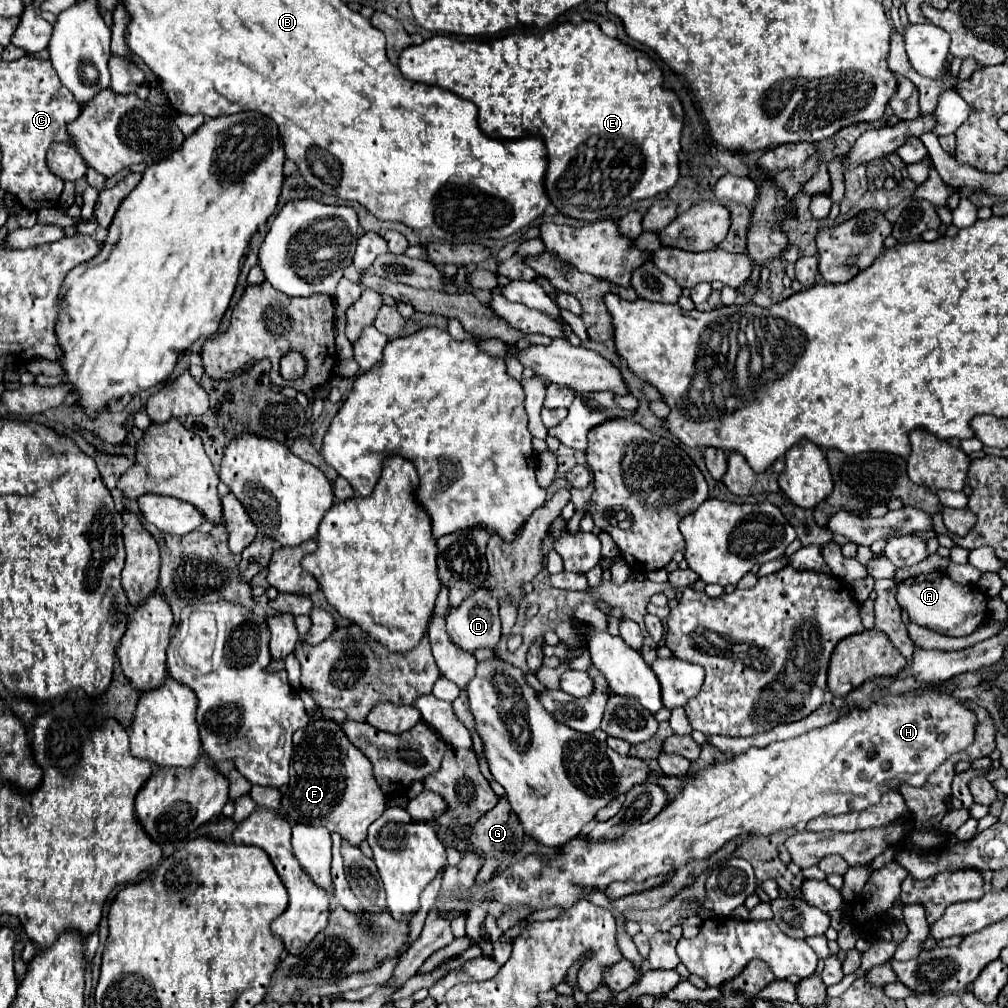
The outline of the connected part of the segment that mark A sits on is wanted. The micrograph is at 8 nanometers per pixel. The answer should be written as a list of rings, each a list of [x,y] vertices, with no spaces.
[[[945,572],[919,574],[897,586],[897,602],[911,622],[953,638],[967,636],[983,624],[987,618],[987,600],[987,594],[979,586],[961,586]]]

